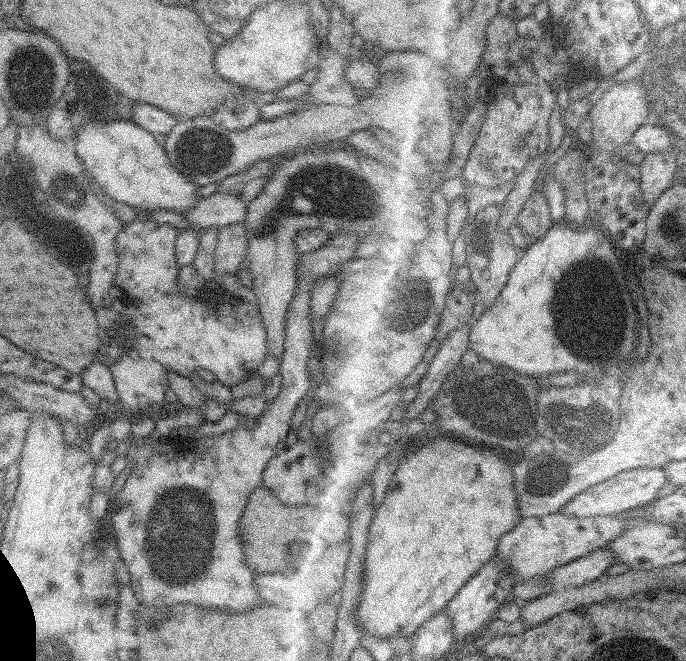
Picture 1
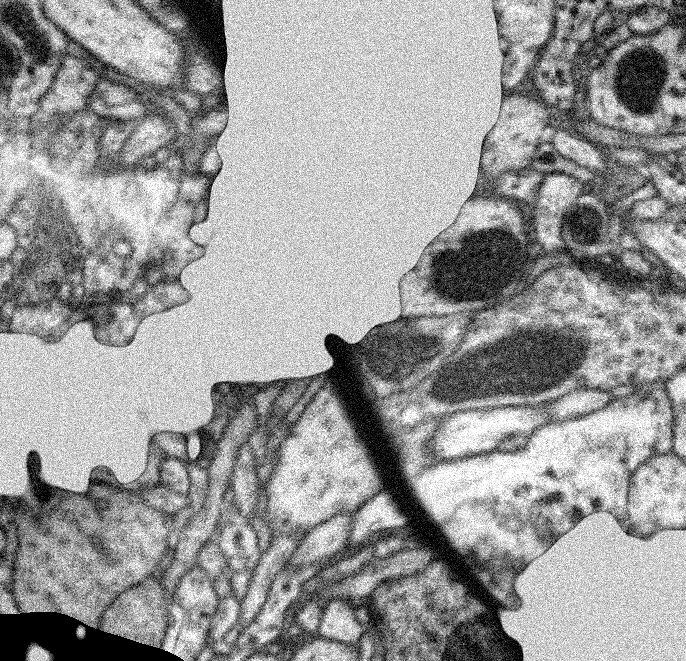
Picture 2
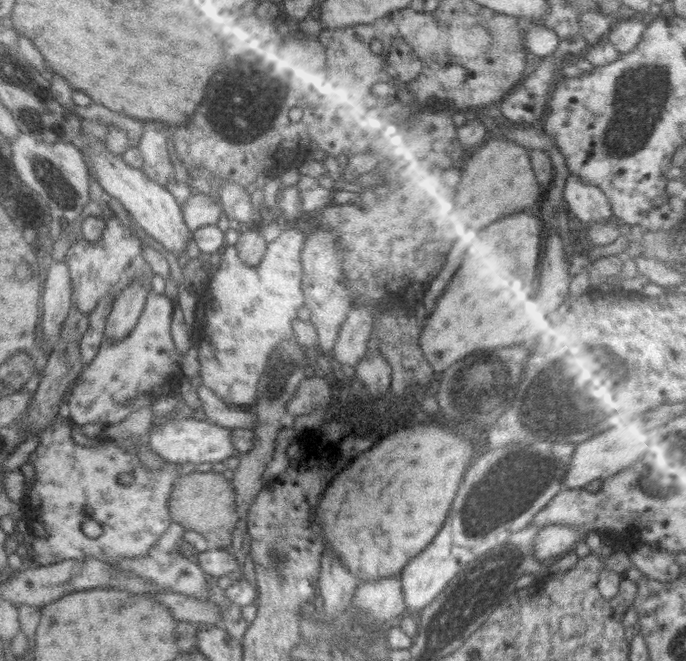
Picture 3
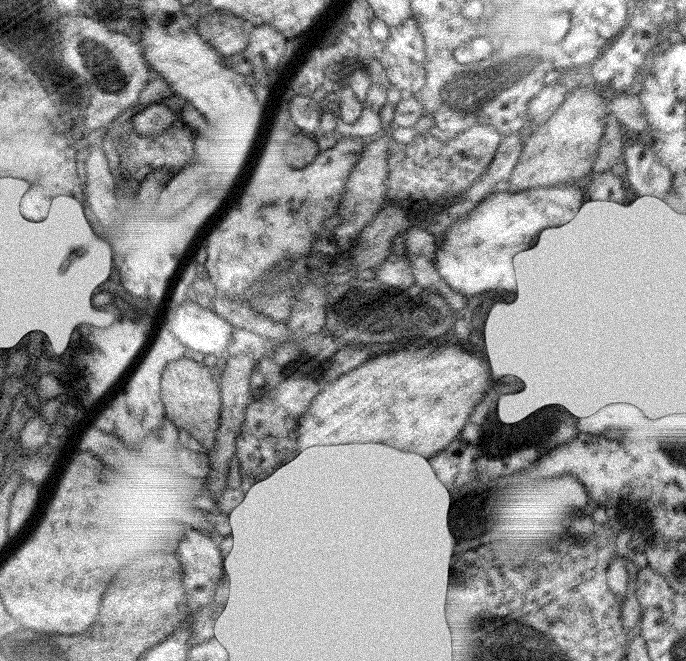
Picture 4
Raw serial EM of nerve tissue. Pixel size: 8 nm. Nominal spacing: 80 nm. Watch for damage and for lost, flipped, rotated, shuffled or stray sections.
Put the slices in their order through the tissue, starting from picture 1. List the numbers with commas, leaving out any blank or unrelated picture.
1, 2, 4, 3

